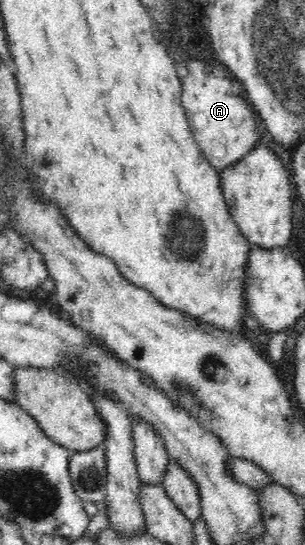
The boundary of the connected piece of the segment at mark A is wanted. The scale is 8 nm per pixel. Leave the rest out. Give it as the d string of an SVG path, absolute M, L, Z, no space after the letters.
M189 60L186 67L188 73L180 77L182 107L202 155L213 168L222 171L247 155L259 143L253 108L243 96L236 96L231 91L232 77L214 76L209 64L199 60Z

